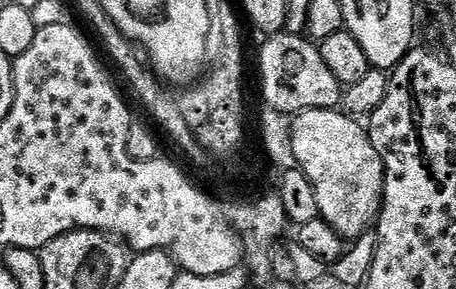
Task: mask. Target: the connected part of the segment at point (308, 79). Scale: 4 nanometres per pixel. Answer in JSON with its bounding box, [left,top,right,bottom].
[258,33,344,117]

